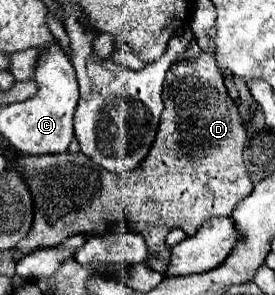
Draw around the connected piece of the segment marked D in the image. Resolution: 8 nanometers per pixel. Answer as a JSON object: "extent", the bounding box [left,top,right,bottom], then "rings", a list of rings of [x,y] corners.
{"extent":[17,53,253,273],"rings":[[[201,53],[191,61],[181,61],[169,69],[167,83],[163,83],[163,103],[161,123],[157,129],[155,143],[145,157],[145,161],[135,169],[115,177],[115,187],[103,187],[103,169],[85,157],[83,153],[69,155],[31,155],[17,161],[19,169],[25,171],[25,181],[33,193],[35,221],[25,239],[17,243],[21,251],[19,257],[45,247],[57,245],[75,233],[87,235],[109,235],[109,233],[139,233],[145,237],[151,251],[159,253],[159,259],[147,259],[147,263],[165,273],[169,261],[169,251],[165,249],[165,237],[171,229],[183,229],[187,235],[197,233],[201,223],[213,215],[231,215],[233,207],[253,191],[253,181],[249,177],[247,165],[243,161],[245,127],[237,113],[233,99],[229,97],[223,75],[217,69],[215,57],[211,53]]]}

